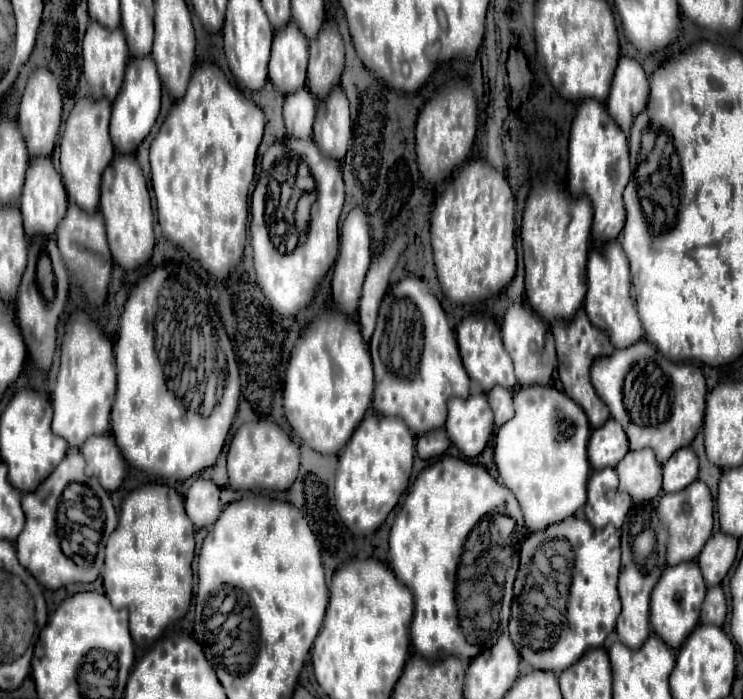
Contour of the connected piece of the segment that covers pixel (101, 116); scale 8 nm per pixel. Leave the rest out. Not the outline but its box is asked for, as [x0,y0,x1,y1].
[60,96,114,212]

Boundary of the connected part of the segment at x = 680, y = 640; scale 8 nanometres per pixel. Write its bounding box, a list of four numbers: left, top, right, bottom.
[650,562,706,650]

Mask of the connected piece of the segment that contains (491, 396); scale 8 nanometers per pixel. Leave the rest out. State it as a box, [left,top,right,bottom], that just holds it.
[488,388,514,426]

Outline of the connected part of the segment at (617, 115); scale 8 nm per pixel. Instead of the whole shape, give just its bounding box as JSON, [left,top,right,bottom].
[606,56,650,134]

